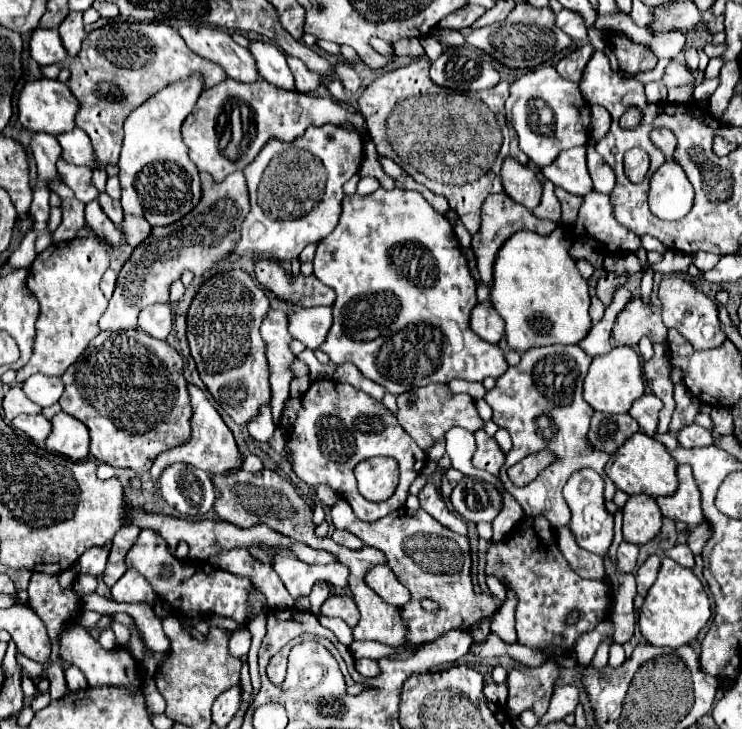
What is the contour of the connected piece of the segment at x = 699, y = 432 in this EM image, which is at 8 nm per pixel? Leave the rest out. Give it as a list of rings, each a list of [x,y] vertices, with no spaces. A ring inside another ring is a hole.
[[[692,423],[692,425],[684,427],[684,429],[678,433],[678,441],[680,441],[682,447],[694,449],[694,447],[712,445],[712,443],[714,443],[714,435],[712,435],[708,429],[704,429],[704,427]]]

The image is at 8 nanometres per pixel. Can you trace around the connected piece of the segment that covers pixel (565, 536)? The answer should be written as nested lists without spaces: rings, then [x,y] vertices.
[[[562,527],[556,531],[556,541],[560,545],[562,555],[568,559],[570,567],[574,571],[578,571],[578,575],[582,575],[584,579],[600,579],[606,575],[604,571],[604,563],[600,555],[590,555],[588,551],[582,551],[578,547],[578,543],[574,541],[574,537],[570,535],[568,527]]]

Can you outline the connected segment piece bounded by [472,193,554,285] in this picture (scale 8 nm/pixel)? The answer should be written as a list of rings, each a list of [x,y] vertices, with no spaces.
[[[500,193],[500,195],[490,195],[484,205],[482,205],[482,227],[480,231],[472,237],[472,251],[476,255],[476,263],[478,263],[478,271],[480,271],[480,279],[484,283],[490,285],[492,281],[492,265],[494,265],[494,257],[498,253],[498,249],[502,247],[502,243],[514,235],[516,231],[520,229],[528,229],[528,231],[534,231],[534,233],[540,233],[540,235],[548,235],[554,225],[552,221],[546,221],[546,219],[536,219],[532,215],[532,211],[528,211],[526,207],[518,205],[514,199],[510,199],[506,193]]]

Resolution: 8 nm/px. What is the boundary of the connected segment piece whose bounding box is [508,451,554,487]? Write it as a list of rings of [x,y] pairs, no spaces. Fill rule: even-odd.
[[[540,451],[540,453],[536,453],[536,455],[530,455],[530,457],[526,457],[524,461],[516,463],[514,467],[510,467],[510,469],[508,469],[508,477],[510,477],[512,483],[518,485],[518,487],[528,485],[530,481],[534,481],[534,477],[536,477],[544,467],[550,465],[552,459],[554,459],[554,457],[552,457],[548,451]]]

